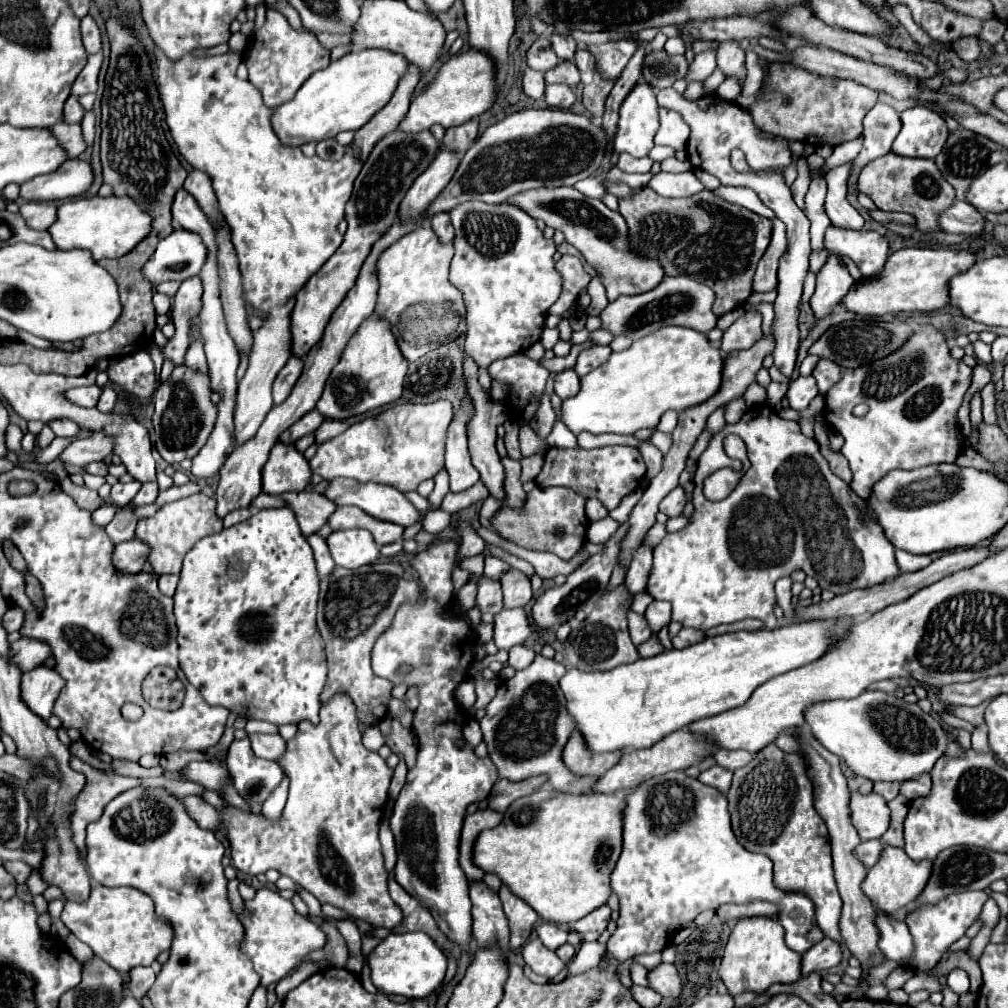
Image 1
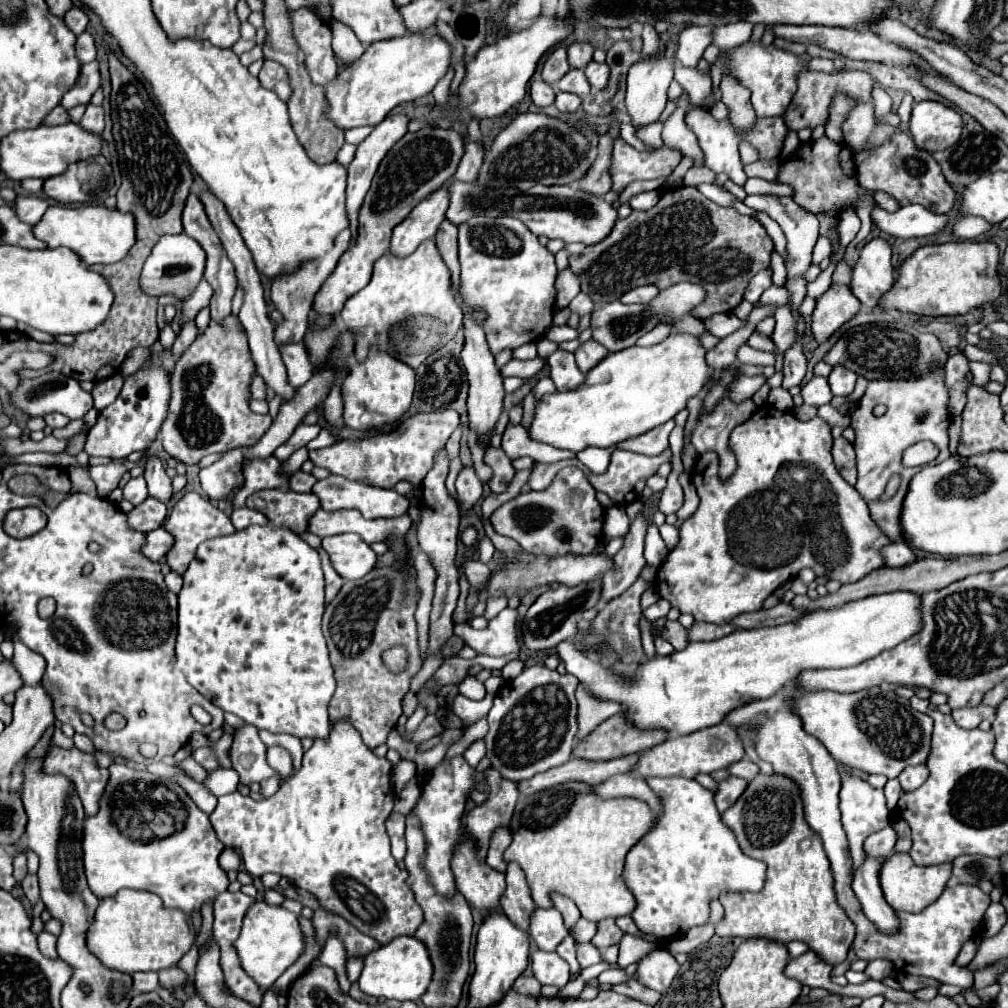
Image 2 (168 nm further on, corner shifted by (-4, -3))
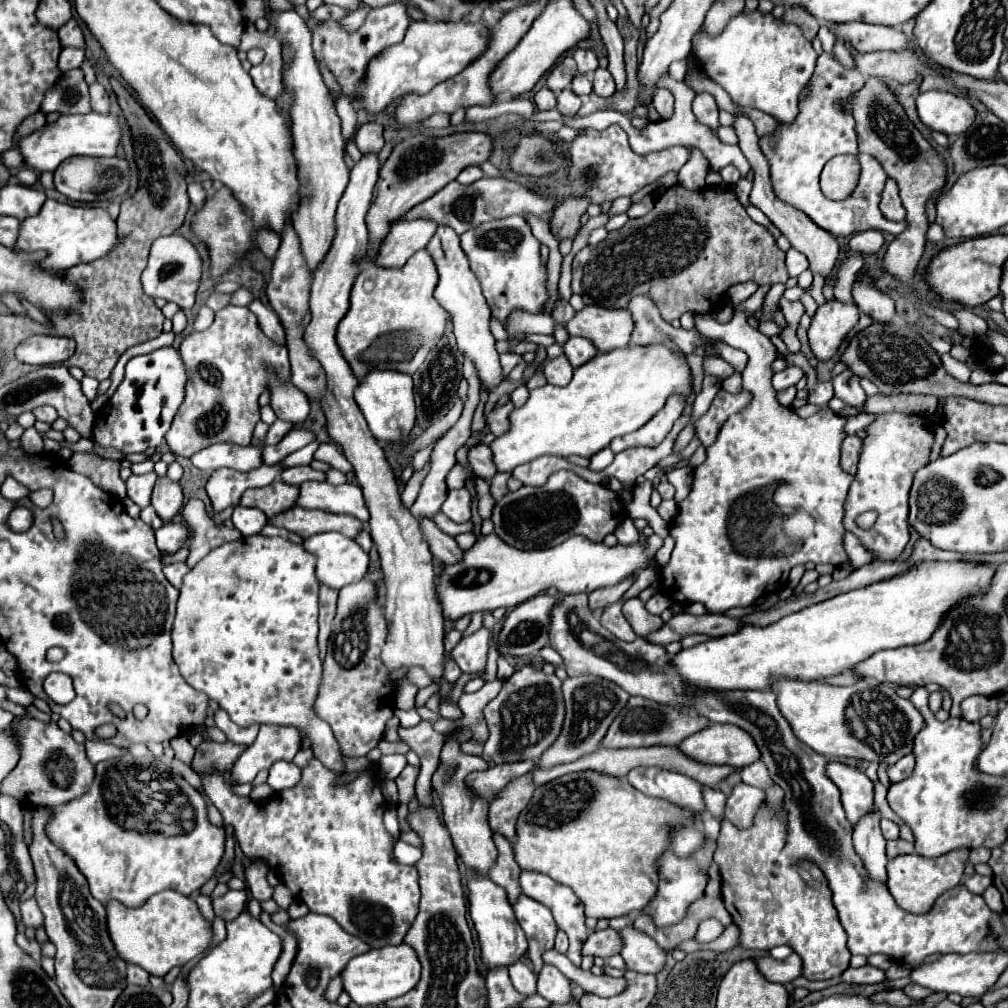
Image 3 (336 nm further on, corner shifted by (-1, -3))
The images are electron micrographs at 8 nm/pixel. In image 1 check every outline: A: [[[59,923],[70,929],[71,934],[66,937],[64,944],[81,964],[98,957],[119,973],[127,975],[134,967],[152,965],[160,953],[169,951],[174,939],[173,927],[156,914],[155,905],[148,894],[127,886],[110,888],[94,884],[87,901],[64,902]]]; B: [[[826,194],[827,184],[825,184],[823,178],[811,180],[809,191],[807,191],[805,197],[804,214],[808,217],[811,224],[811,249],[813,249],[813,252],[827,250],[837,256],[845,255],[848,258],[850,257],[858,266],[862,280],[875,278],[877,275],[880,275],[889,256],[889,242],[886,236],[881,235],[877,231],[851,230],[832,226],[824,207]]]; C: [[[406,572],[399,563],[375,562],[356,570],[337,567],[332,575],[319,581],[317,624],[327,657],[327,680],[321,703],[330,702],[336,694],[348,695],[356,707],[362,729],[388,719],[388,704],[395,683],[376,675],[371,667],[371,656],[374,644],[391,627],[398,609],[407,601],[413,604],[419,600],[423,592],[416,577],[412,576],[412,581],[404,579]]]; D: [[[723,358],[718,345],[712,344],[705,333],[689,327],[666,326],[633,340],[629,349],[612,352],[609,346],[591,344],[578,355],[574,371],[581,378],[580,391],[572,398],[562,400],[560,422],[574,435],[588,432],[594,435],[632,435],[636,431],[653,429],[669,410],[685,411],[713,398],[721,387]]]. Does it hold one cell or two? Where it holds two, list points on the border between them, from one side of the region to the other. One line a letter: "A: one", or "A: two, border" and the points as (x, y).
A: two, border (71, 933), (83, 942), (95, 956)
B: two, border (830, 223), (824, 234), (825, 249)
C: one
D: two, border (613, 352), (600, 365), (590, 370), (581, 378)

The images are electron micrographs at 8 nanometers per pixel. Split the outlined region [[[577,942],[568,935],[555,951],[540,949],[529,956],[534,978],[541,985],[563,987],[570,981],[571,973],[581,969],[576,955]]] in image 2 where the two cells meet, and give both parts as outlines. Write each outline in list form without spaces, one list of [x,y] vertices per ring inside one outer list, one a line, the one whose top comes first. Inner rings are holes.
[[[568,935],[564,940],[562,940],[562,942],[560,942],[560,945],[556,947],[555,950],[558,957],[562,957],[570,965],[571,973],[581,969],[577,960],[576,945],[577,942],[571,938],[571,935]]]
[[[540,949],[529,956],[534,978],[541,985],[563,987],[570,981],[570,965],[556,951],[546,952]]]

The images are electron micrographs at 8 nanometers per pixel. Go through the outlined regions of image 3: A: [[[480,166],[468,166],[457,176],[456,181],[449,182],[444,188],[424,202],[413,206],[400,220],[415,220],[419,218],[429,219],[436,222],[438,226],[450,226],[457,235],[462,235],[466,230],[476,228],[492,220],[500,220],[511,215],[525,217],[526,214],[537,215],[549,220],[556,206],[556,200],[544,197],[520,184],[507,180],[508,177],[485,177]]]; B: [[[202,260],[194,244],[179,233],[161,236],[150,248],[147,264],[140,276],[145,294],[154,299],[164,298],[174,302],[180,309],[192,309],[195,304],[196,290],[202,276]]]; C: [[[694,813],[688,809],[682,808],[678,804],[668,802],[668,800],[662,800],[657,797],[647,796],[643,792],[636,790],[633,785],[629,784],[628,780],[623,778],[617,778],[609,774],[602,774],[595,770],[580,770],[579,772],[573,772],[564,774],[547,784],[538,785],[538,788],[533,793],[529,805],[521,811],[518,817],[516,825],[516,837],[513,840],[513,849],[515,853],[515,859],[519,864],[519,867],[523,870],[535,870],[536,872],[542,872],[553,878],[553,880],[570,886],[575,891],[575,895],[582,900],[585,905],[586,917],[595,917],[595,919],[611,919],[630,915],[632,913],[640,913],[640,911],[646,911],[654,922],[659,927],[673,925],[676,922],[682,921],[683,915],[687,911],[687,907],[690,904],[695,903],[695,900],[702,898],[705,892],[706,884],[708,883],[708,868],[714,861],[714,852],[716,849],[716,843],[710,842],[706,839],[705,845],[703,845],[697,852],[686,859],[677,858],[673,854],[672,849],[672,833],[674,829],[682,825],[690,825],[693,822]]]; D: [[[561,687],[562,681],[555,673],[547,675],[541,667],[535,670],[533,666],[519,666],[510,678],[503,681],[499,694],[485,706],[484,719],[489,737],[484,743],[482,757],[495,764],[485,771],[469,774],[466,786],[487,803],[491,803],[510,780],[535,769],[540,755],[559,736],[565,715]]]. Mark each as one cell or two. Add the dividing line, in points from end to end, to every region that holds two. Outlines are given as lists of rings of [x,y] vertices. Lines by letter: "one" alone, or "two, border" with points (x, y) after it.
A: two, border (484, 177), (468, 184), (456, 181)
B: one
C: two, border (670, 850), (667, 850), (657, 860), (657, 889), (654, 897), (645, 909)
D: two, border (535, 763), (528, 758), (495, 764)

